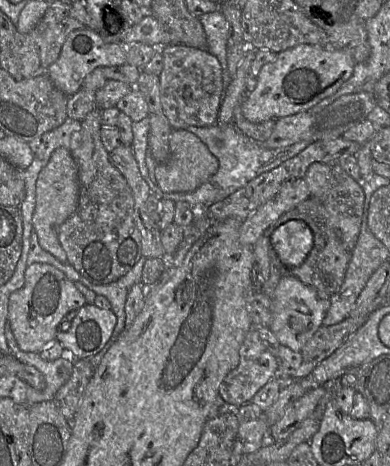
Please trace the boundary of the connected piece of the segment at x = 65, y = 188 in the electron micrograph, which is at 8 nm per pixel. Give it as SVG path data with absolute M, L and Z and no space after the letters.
M55 149L47 165L39 172L35 189L35 208L32 226L37 234L40 247L62 263L67 256L58 240L58 229L77 209L79 200L78 170L69 149Z

